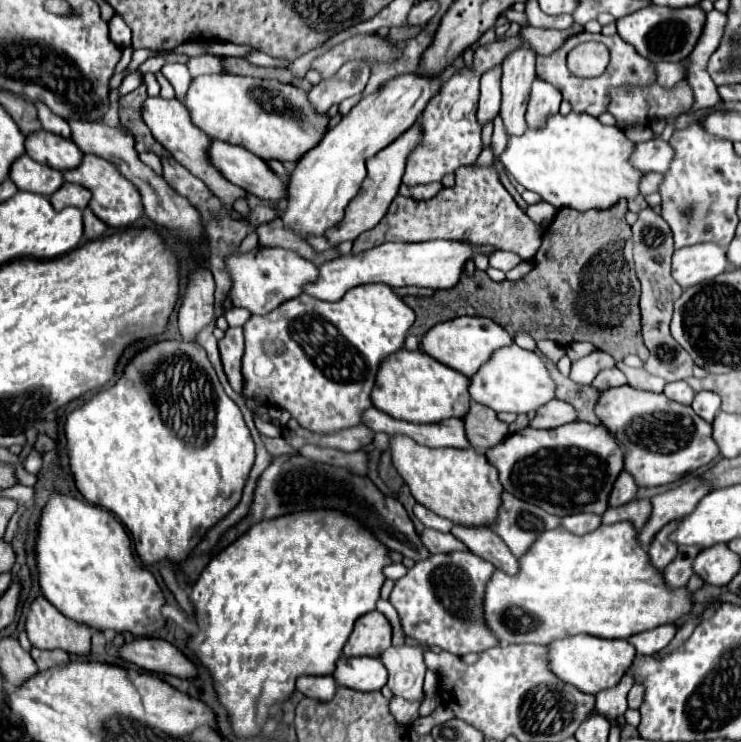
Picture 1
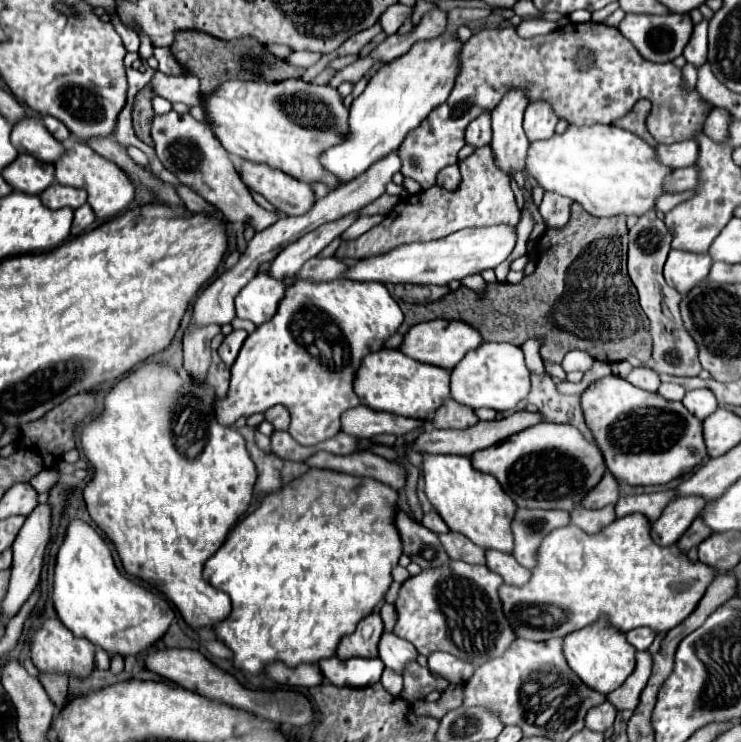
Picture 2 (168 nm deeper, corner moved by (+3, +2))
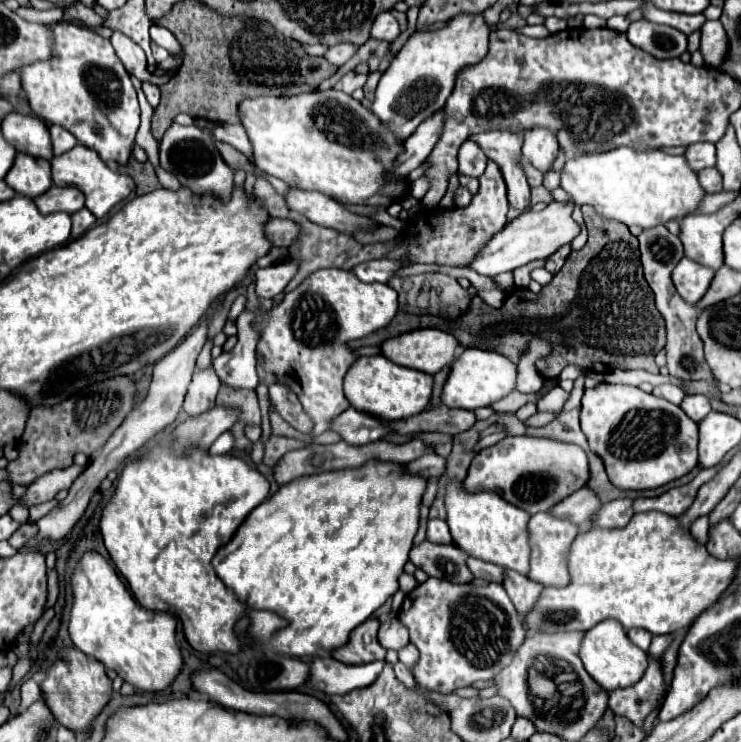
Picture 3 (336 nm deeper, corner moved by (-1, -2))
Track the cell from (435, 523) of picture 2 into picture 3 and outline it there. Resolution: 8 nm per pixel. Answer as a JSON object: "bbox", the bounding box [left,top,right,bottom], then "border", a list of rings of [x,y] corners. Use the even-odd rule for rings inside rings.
{"bbox":[426,519,452,543],"border":[[[430,519],[428,521],[426,539],[434,541],[434,543],[452,543],[452,535],[450,535],[450,529],[448,529],[446,521],[442,521],[442,519]]]}

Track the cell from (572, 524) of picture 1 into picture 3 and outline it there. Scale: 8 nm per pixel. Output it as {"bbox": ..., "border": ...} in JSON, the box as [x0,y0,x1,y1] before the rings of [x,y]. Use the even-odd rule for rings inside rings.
{"bbox":[592,499,634,529],"border":[[[614,499],[600,507],[598,515],[592,519],[592,525],[602,527],[602,529],[626,527],[628,521],[632,519],[632,515],[634,515],[632,499]]]}

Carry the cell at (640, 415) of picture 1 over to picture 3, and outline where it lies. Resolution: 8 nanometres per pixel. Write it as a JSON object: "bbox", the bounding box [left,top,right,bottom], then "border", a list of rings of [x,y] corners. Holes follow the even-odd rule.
{"bbox":[580,383,698,489],"border":[[[600,383],[594,389],[586,389],[582,397],[580,423],[590,449],[602,457],[606,473],[618,489],[656,489],[680,479],[698,465],[698,425],[686,417],[678,405],[652,393],[644,393],[640,387]]]}

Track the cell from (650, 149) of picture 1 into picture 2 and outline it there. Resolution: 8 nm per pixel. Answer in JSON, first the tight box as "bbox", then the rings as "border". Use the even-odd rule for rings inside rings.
{"bbox":[656,141,698,169],"border":[[[682,141],[682,143],[674,143],[674,145],[658,145],[656,153],[658,153],[660,161],[672,169],[690,167],[698,159],[698,143]]]}

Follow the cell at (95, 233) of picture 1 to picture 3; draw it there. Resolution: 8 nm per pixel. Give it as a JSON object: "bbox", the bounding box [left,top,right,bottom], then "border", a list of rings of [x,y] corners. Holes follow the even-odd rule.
{"bbox":[72,209,96,237],"border":[[[82,209],[82,211],[76,211],[72,213],[72,237],[80,237],[82,233],[86,233],[92,225],[96,223],[96,217],[88,211],[88,209]]]}

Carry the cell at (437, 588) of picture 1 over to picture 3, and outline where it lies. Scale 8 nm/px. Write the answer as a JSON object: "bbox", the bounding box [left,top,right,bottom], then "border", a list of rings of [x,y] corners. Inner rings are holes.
{"bbox":[398,577,526,693],"border":[[[430,577],[404,599],[398,617],[410,631],[410,643],[420,651],[414,679],[438,693],[450,693],[474,681],[490,681],[510,663],[526,637],[522,619],[502,583],[486,579],[452,583]]]}

